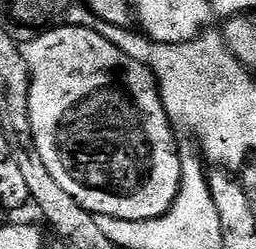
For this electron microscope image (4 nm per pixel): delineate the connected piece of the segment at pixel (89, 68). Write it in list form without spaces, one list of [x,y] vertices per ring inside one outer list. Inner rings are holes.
[[[61,24],[47,31],[41,32],[33,41],[23,42],[22,52],[24,61],[28,65],[28,70],[32,76],[32,86],[30,87],[30,123],[32,124],[32,134],[36,140],[36,150],[38,155],[42,155],[42,163],[50,170],[50,175],[54,175],[54,180],[69,195],[74,195],[86,211],[95,213],[97,218],[113,217],[119,221],[149,221],[155,217],[166,215],[174,203],[176,196],[180,194],[180,163],[182,153],[176,150],[177,130],[172,121],[168,118],[168,113],[164,109],[164,104],[160,98],[160,87],[156,84],[156,76],[142,63],[138,63],[130,55],[126,55],[114,43],[110,43],[95,28],[79,29],[76,25]]]

